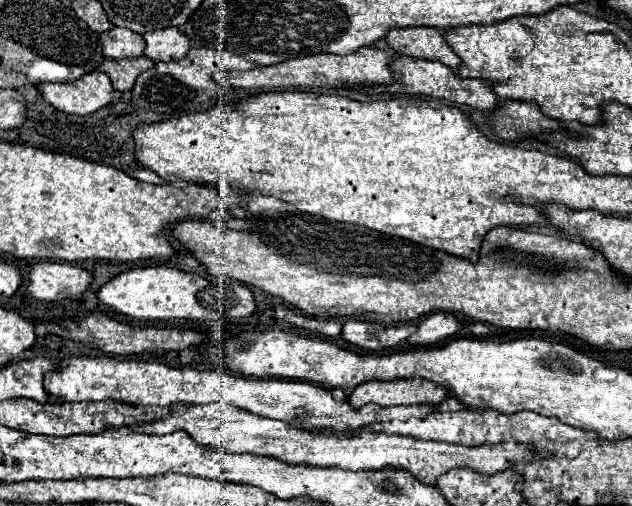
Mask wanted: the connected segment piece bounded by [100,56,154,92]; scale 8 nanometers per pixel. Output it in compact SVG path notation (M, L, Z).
M138 56L138 58L126 58L126 60L106 60L104 64L100 64L100 72L108 74L114 88L128 92L132 90L136 78L144 72L144 70L151 69L154 66L152 60Z

